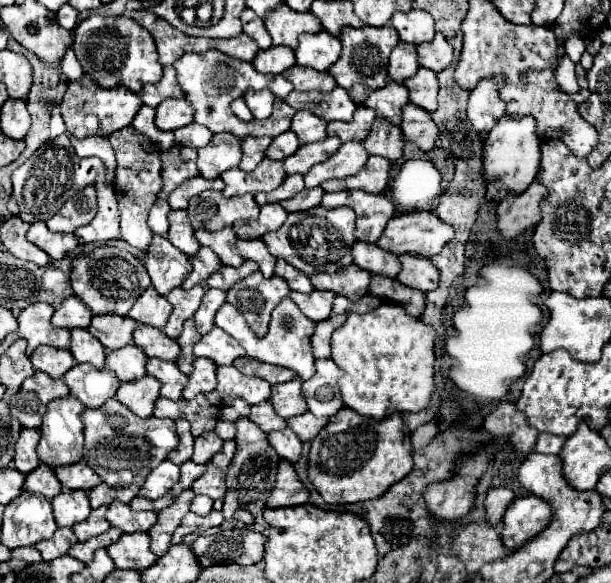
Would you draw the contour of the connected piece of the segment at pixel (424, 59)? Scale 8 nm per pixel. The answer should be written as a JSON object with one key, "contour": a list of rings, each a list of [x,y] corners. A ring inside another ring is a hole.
{"contour":[[[437,33],[431,43],[417,47],[417,55],[419,55],[421,67],[427,67],[427,69],[433,69],[439,73],[451,65],[453,47],[445,41],[445,37],[441,33]]]}

